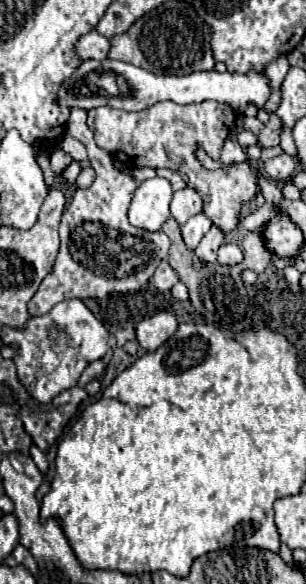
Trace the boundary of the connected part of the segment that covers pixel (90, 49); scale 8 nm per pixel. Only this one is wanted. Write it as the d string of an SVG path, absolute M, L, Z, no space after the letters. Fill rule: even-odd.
M92 30L76 42L76 52L84 60L88 60L88 58L104 60L110 52L110 40L106 36L102 36L98 30Z

